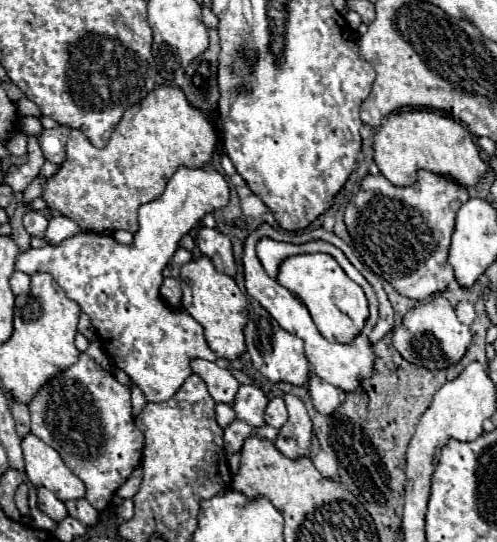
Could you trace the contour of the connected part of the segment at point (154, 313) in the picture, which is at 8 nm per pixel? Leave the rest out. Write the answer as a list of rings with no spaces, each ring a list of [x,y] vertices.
[[[182,165],[168,181],[162,197],[138,209],[140,229],[134,233],[134,243],[130,247],[108,247],[108,235],[78,233],[56,247],[52,245],[46,245],[42,249],[30,247],[26,253],[18,255],[16,269],[28,275],[36,271],[52,273],[58,285],[66,291],[68,299],[76,301],[82,307],[82,311],[90,317],[92,325],[96,327],[98,339],[102,341],[102,347],[106,349],[106,353],[112,357],[114,365],[124,369],[130,375],[130,379],[144,391],[148,401],[166,401],[192,375],[192,369],[190,369],[192,359],[202,357],[208,361],[218,361],[218,357],[210,351],[202,325],[198,325],[198,321],[194,321],[186,311],[172,311],[162,301],[160,291],[158,291],[164,281],[162,271],[168,265],[174,251],[178,249],[180,237],[186,235],[192,227],[196,227],[206,213],[226,207],[228,201],[230,201],[230,185],[222,173],[218,173],[212,167],[194,169],[194,167]]]

